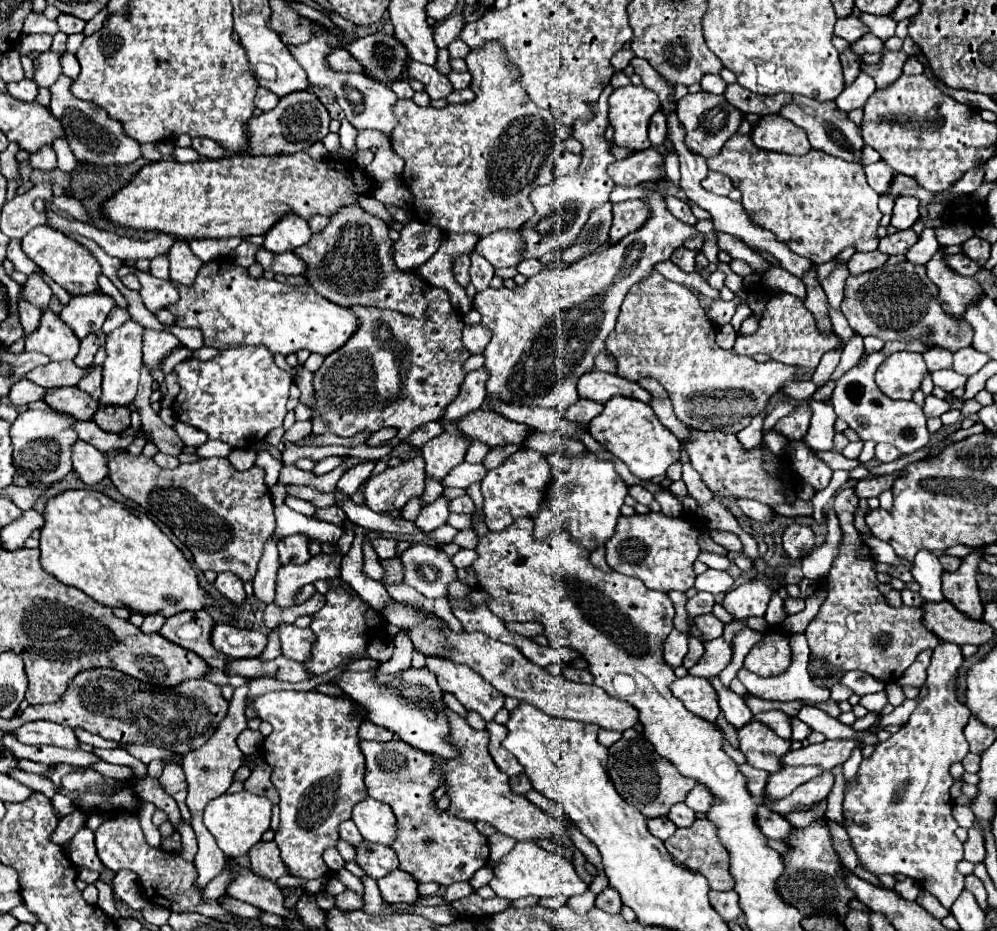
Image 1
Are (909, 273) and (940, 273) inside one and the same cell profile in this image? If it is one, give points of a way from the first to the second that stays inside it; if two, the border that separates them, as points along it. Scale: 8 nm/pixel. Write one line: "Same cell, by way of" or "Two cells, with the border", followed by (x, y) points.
Two cells, with the border (926, 265), (927, 277), (937, 286), (937, 297), (943, 309), (956, 320), (964, 320)

